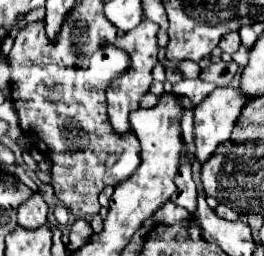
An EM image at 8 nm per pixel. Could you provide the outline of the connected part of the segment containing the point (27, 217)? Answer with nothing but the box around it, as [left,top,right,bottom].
[18,201,48,227]

